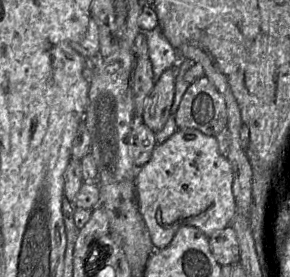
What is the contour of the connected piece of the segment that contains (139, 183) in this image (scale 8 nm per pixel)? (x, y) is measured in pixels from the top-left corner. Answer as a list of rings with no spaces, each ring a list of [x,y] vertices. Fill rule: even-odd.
[[[177,129],[165,142],[156,144],[150,160],[136,172],[135,187],[138,208],[148,228],[155,250],[165,248],[182,226],[196,227],[210,237],[231,225],[237,212],[232,189],[232,166],[228,158],[219,152],[216,137],[206,135],[196,129]]]

